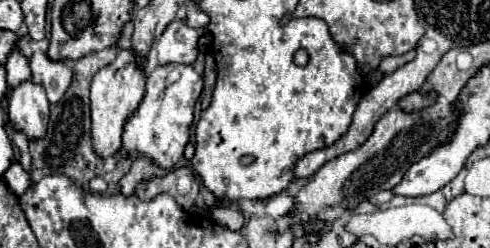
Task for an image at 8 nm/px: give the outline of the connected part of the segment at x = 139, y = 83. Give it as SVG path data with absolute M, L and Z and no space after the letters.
M121 50L109 66L101 68L95 74L91 82L91 118L93 118L91 136L93 136L93 148L101 158L107 158L119 152L123 124L143 100L143 92L145 92L143 68L139 66L131 50Z

